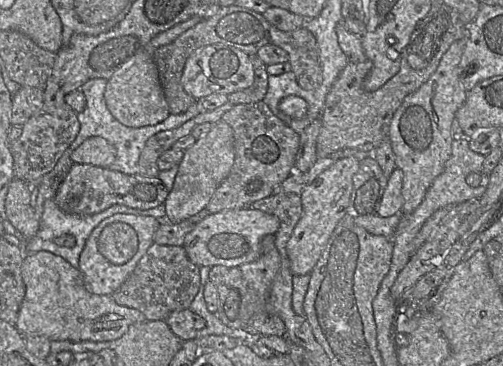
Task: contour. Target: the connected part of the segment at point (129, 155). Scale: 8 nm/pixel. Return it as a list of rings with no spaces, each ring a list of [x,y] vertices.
[[[93,78],[84,83],[80,88],[86,97],[85,109],[82,112],[77,113],[78,120],[81,126],[80,131],[76,136],[75,140],[59,159],[59,161],[53,168],[52,173],[63,174],[63,178],[65,178],[73,164],[73,161],[71,160],[71,153],[77,147],[79,147],[86,139],[93,136],[100,136],[106,139],[116,148],[116,158],[114,162],[108,167],[108,169],[120,171],[128,175],[139,174],[139,158],[147,140],[150,137],[161,131],[175,129],[200,114],[200,110],[198,107],[199,100],[196,100],[196,102],[192,104],[184,113],[170,114],[165,120],[158,124],[144,127],[128,127],[120,123],[111,114],[107,107],[107,103],[105,100],[105,89],[107,83],[107,79]]]

